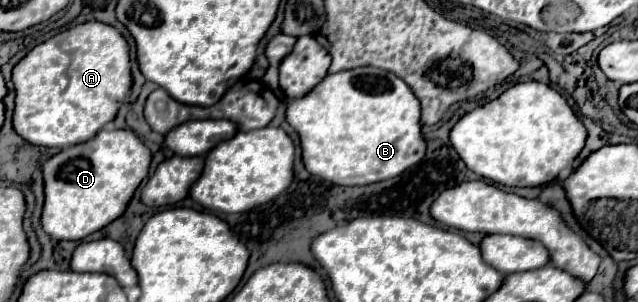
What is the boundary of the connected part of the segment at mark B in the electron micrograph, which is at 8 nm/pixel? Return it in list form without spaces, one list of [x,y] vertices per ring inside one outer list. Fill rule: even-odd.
[[[360,66],[324,76],[324,80],[302,98],[286,98],[286,122],[300,136],[304,168],[312,176],[342,186],[362,186],[394,178],[406,168],[418,164],[426,152],[426,144],[420,134],[418,98],[396,74],[380,68]]]

